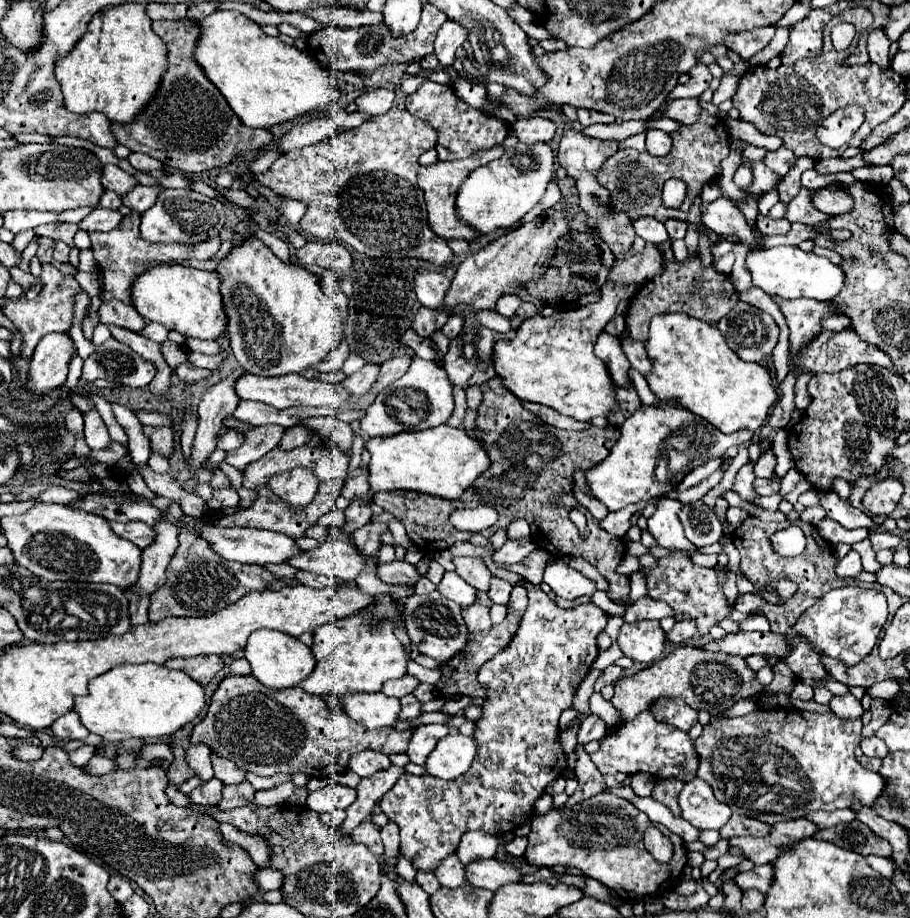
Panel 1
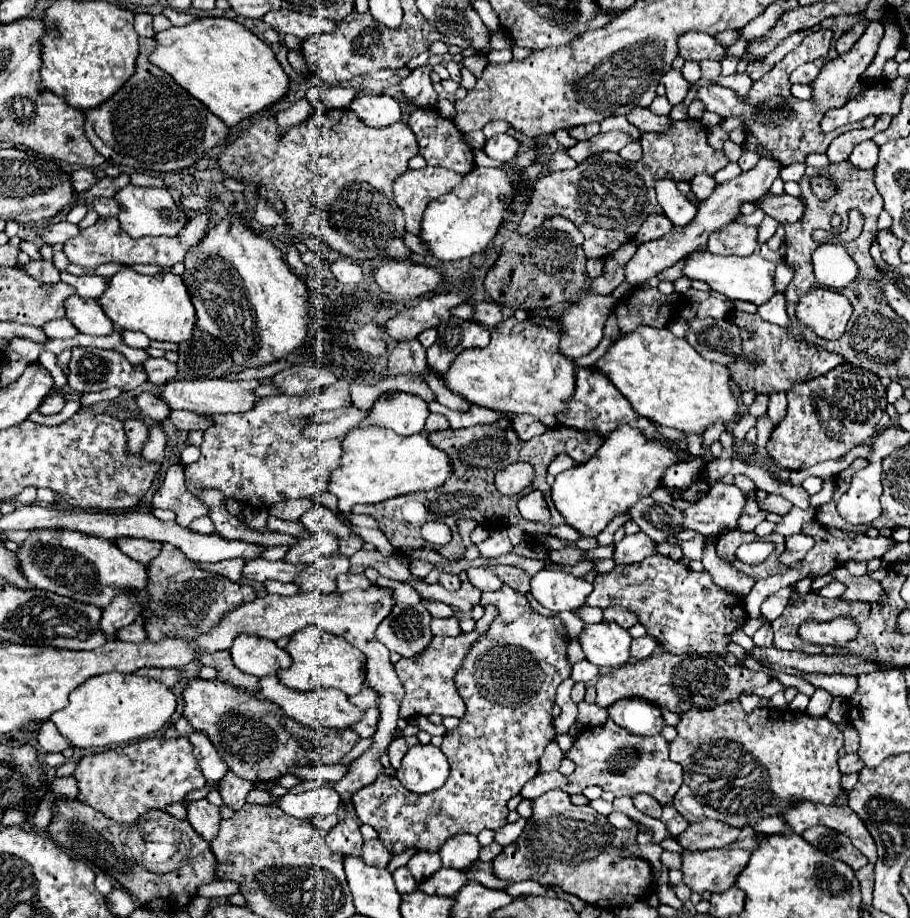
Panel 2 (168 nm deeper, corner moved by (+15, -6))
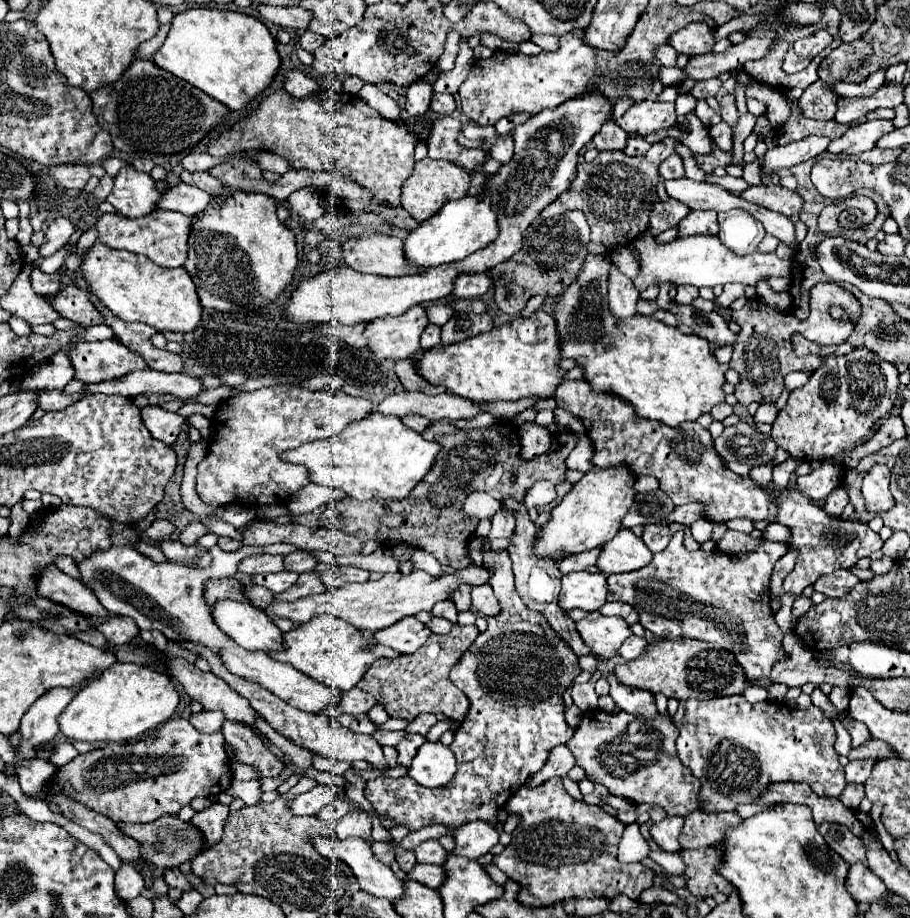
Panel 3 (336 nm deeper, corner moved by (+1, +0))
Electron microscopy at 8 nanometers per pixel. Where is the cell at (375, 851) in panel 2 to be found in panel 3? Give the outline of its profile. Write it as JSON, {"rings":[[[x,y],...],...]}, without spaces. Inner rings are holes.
{"rings":[[[373,841],[373,843],[371,843],[371,849],[373,849],[375,857],[377,857],[381,863],[385,863],[385,865],[391,865],[391,861],[395,859],[395,849],[393,849],[393,845],[389,845],[389,843],[385,843],[385,841]]]}

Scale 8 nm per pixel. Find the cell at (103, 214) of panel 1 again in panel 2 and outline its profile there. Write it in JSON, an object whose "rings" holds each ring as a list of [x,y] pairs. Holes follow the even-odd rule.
{"rings":[[[61,221],[61,223],[51,223],[49,227],[45,227],[41,233],[41,239],[47,245],[55,245],[55,243],[65,243],[67,239],[71,239],[75,235],[79,235],[79,227],[67,223],[67,221]]]}

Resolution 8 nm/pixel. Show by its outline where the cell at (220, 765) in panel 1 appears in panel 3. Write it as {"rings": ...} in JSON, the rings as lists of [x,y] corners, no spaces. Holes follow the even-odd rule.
{"rings":[[[201,711],[197,715],[191,715],[189,721],[201,733],[217,733],[217,731],[221,731],[225,717],[219,711]]]}

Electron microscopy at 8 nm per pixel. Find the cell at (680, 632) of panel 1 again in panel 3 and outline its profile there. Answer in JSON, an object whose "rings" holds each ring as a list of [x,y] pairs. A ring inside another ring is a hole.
{"rings":[[[631,635],[623,645],[621,645],[621,649],[619,649],[619,655],[623,657],[623,659],[637,659],[637,657],[641,657],[645,651],[647,651],[647,647],[649,647],[649,641],[645,639],[645,637],[637,637],[637,635]]]}

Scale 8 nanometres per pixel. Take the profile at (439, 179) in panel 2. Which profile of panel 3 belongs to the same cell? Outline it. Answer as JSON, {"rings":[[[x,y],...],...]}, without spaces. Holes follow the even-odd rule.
{"rings":[[[425,157],[423,161],[415,163],[413,175],[403,183],[401,205],[413,219],[423,223],[425,219],[433,217],[441,209],[441,205],[447,203],[449,199],[459,199],[459,197],[467,195],[469,185],[471,185],[471,175],[463,167],[459,167],[459,165],[451,163],[451,161]]]}

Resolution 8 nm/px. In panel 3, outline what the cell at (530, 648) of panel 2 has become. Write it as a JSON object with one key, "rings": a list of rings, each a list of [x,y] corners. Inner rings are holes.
{"rings":[[[483,551],[483,557],[485,557],[485,567],[491,569],[491,579],[489,579],[489,583],[491,583],[491,587],[493,587],[493,593],[495,593],[499,605],[501,605],[501,613],[487,619],[487,621],[489,621],[487,631],[481,633],[481,635],[475,639],[475,643],[471,645],[471,649],[467,649],[467,653],[465,653],[465,655],[459,659],[459,663],[455,665],[455,671],[451,671],[451,681],[455,681],[455,685],[457,685],[457,687],[469,697],[469,701],[471,701],[471,709],[469,709],[467,717],[461,721],[459,729],[455,731],[455,741],[451,743],[451,751],[457,755],[457,773],[455,773],[455,777],[449,781],[449,785],[443,785],[443,787],[439,787],[439,789],[425,789],[425,787],[421,787],[417,781],[413,781],[409,775],[399,777],[399,779],[391,779],[391,777],[381,775],[381,777],[377,777],[377,779],[373,779],[373,781],[367,781],[367,785],[365,785],[365,797],[367,797],[369,803],[379,811],[379,815],[395,821],[397,825],[407,827],[409,831],[417,831],[417,829],[421,829],[421,827],[425,827],[425,825],[433,825],[433,823],[443,823],[443,825],[449,827],[449,829],[457,829],[457,827],[461,827],[461,825],[465,825],[465,823],[471,823],[471,821],[477,821],[477,819],[483,819],[483,821],[491,823],[491,825],[497,825],[497,811],[505,807],[505,803],[509,801],[509,797],[513,795],[513,791],[521,789],[521,787],[529,781],[529,777],[535,775],[535,773],[543,767],[543,763],[547,761],[549,751],[551,751],[555,745],[567,743],[567,741],[571,739],[571,735],[573,735],[573,729],[571,729],[571,727],[567,725],[567,721],[565,721],[563,695],[557,695],[555,691],[557,691],[557,689],[567,689],[567,687],[571,687],[575,675],[581,673],[581,667],[579,667],[579,663],[577,663],[577,655],[575,655],[573,649],[551,629],[551,625],[547,623],[547,619],[545,619],[541,613],[529,609],[529,607],[521,601],[521,597],[517,595],[515,581],[513,581],[513,573],[511,573],[509,553],[507,553],[507,551]]]}

